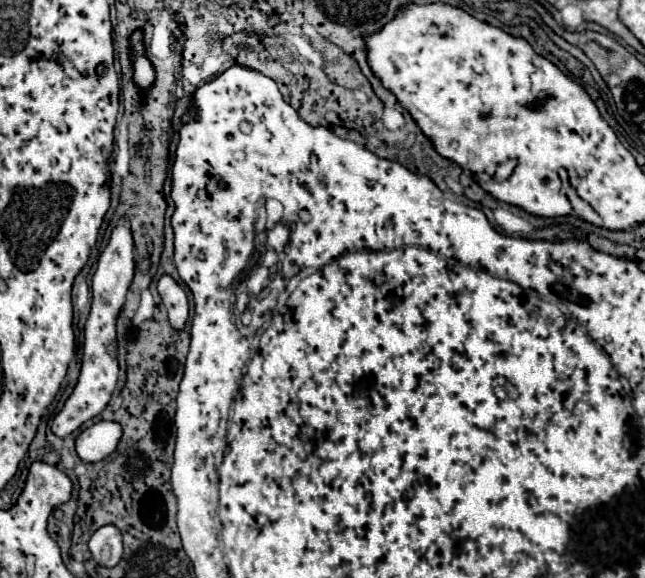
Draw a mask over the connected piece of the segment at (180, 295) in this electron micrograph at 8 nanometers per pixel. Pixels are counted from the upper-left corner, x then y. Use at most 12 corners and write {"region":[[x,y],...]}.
{"region":[[161,275],[157,291],[173,329],[189,317],[185,291],[169,275]]}

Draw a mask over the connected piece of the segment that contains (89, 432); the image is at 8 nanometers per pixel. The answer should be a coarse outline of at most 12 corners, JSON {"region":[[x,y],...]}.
{"region":[[99,421],[79,433],[75,451],[93,463],[115,451],[121,425]]}

